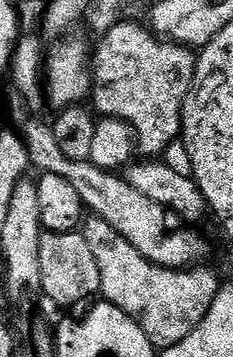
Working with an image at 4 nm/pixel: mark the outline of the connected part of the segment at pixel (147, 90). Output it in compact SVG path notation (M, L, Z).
M129 18L123 19L116 26L112 26L108 31L101 33L98 49L92 52L92 108L99 117L109 118L111 120L123 120L125 124L129 124L136 133L136 148L143 157L146 158L162 158L165 152L169 150L173 144L182 135L182 104L188 98L190 89L194 87L194 70L196 67L196 56L191 49L185 44L176 44L173 40L165 39L156 35L145 23L133 24Z

